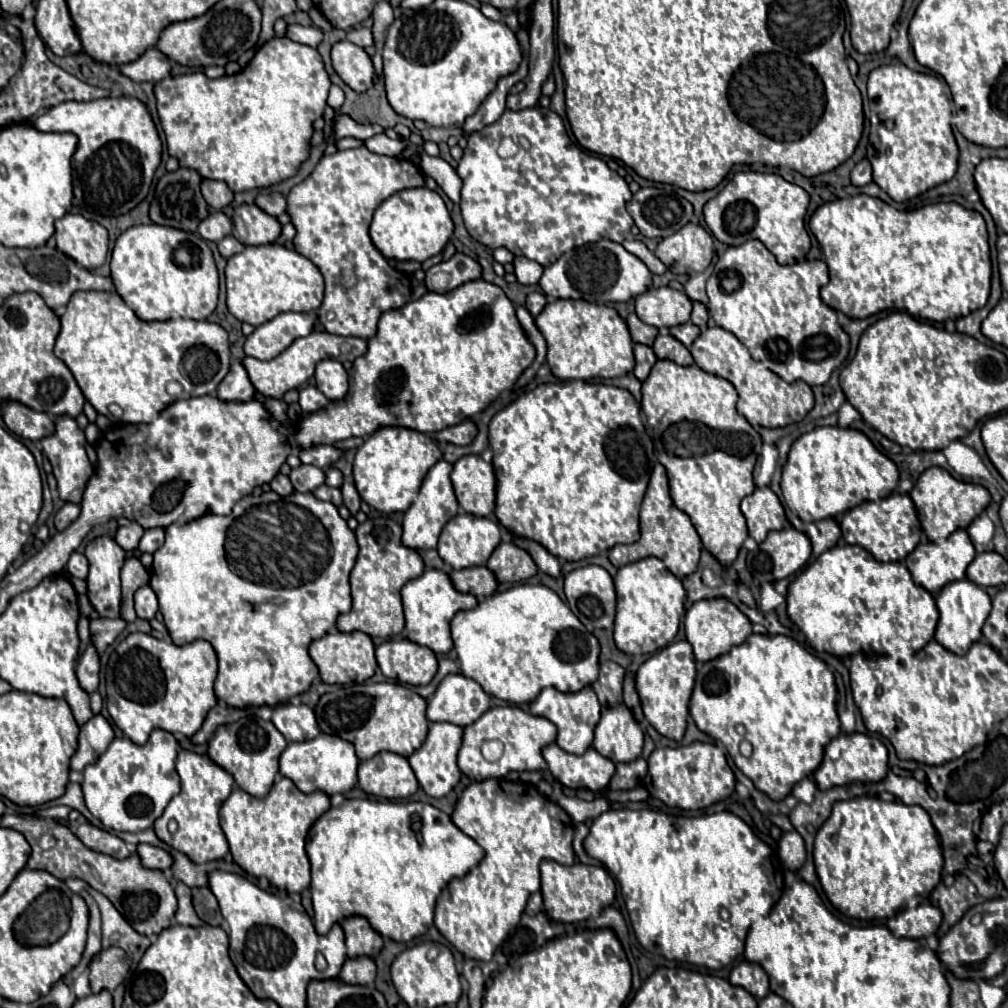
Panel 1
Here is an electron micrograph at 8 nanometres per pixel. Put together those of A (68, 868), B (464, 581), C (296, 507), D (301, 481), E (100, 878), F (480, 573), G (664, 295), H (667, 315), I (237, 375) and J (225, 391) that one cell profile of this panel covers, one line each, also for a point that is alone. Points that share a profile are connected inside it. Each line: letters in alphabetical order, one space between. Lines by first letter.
A E
B F
C
D
G H
I J

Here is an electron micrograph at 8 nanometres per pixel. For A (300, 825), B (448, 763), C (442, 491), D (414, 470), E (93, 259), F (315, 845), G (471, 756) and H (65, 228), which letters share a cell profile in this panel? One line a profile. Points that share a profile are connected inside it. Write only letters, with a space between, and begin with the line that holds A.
A
B
C
D
E H
F
G

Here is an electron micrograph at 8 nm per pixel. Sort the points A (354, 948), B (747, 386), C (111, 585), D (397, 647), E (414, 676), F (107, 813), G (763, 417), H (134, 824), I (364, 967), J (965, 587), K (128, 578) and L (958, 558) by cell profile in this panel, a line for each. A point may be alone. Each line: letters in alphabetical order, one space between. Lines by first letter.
A
B G
C
D E
F H
I
J
K
L

